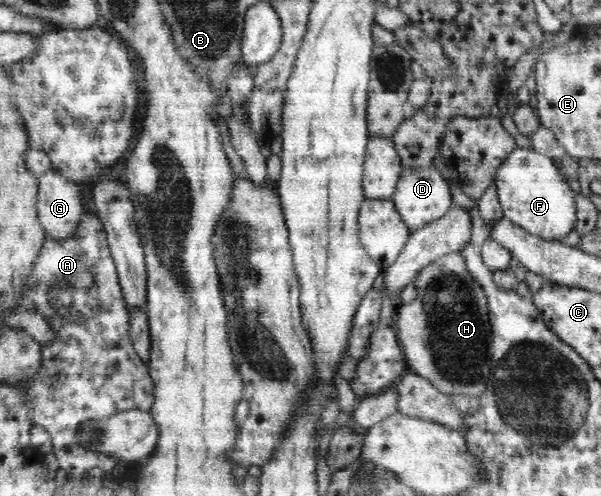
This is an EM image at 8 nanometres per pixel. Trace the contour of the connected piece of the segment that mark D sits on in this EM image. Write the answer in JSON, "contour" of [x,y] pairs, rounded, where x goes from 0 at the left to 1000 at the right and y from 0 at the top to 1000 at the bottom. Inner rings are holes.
{"contour":[[[722,333],[674,341],[661,369],[661,379],[652,395],[652,405],[661,417],[671,448],[686,464],[694,464],[734,435],[740,435],[750,415],[750,379],[737,351]]]}

